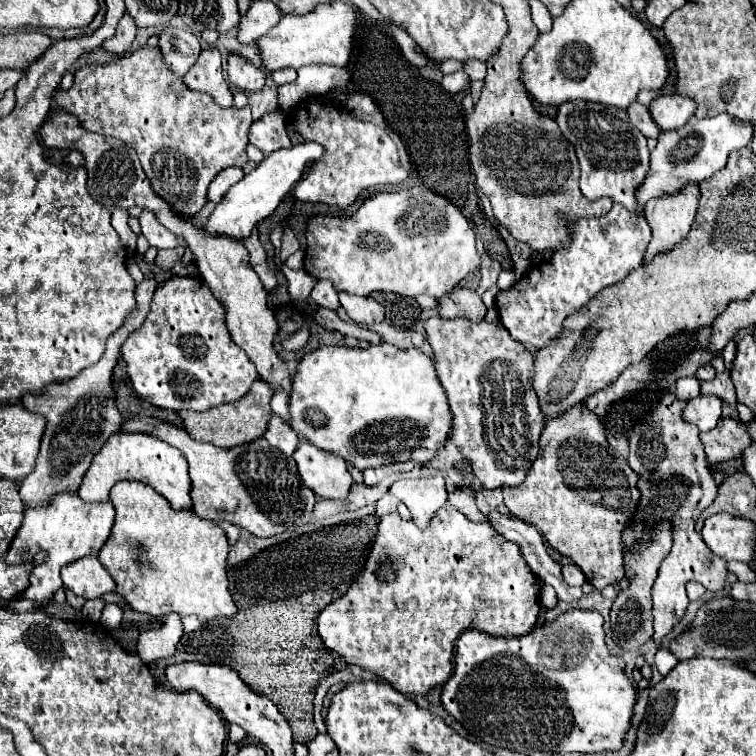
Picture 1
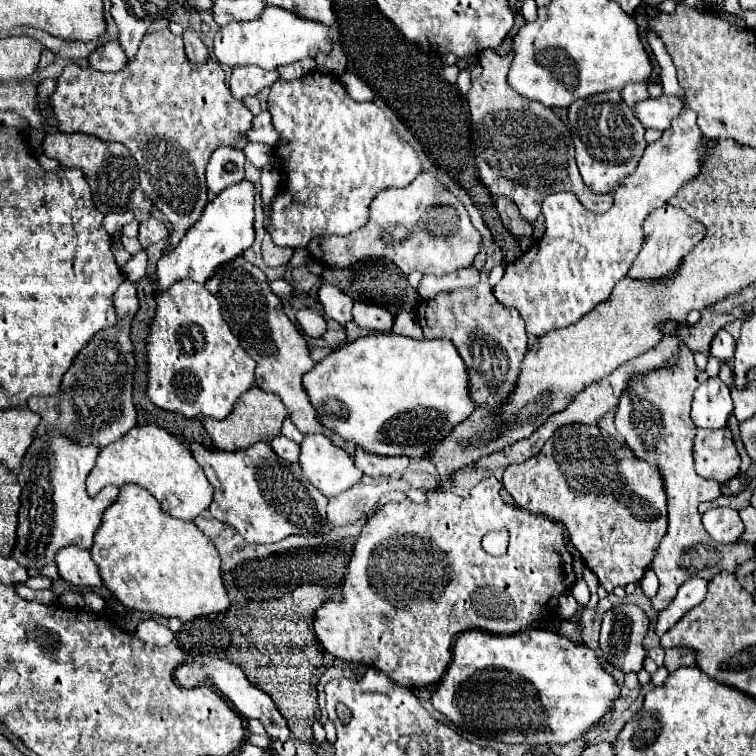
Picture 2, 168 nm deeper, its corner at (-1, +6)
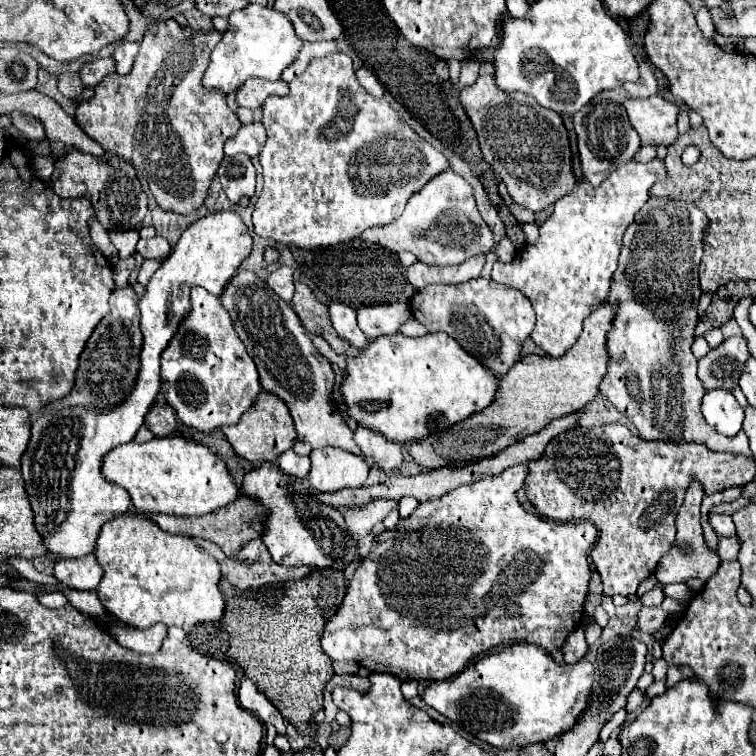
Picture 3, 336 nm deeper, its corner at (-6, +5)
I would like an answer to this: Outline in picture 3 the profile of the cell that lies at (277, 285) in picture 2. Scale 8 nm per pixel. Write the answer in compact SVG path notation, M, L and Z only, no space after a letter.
M280 266L280 268L276 268L276 270L268 276L268 280L266 280L266 284L268 284L282 300L286 300L286 302L290 302L292 296L294 296L292 272L294 272L292 266Z

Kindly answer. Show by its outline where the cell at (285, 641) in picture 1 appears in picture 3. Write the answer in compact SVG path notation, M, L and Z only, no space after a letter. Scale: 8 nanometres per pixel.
M220 580L220 592L226 600L224 616L218 622L206 624L210 632L194 632L188 642L206 656L228 658L244 670L244 674L256 684L256 688L280 710L280 714L302 734L312 734L316 730L314 714L322 710L322 692L332 680L332 660L324 656L320 648L320 636L324 624L336 614L342 598L346 594L346 584L278 584L268 588L258 588L252 592L240 592L228 580Z

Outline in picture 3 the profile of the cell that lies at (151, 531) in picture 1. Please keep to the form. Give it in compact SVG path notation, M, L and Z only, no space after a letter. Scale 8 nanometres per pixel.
M126 512L124 516L112 518L102 524L100 536L96 540L94 556L104 568L104 578L96 588L100 604L106 612L114 614L120 622L134 628L148 628L152 624L180 626L188 628L200 622L216 622L224 612L224 598L218 590L220 582L220 564L208 556L204 550L196 548L194 540L180 534L168 534L160 530L152 520L140 518Z

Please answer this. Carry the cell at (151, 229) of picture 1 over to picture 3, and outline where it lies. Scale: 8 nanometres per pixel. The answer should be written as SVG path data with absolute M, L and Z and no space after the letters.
M154 236L154 238L150 238L150 240L140 240L138 246L136 246L136 252L138 252L142 258L148 258L148 260L150 260L150 258L164 260L164 258L172 252L172 248L170 248L170 244L168 244L166 238Z

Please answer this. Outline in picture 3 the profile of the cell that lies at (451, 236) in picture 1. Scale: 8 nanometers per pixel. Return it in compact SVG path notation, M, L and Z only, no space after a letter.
M452 170L432 178L418 194L414 194L408 200L406 210L392 224L370 228L362 234L362 238L394 252L408 250L428 266L462 264L470 256L488 252L496 252L498 260L508 262L516 252L516 246L510 242L510 238L504 236L498 242L494 240L490 226L482 220L476 208L472 186Z

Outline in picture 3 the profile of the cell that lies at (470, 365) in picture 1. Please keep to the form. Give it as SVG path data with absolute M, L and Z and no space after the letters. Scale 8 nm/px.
M484 278L458 286L432 284L428 288L420 288L414 292L410 308L414 318L424 324L428 332L446 332L460 342L468 354L496 372L496 376L504 376L520 358L520 346L536 322L534 308L520 290Z

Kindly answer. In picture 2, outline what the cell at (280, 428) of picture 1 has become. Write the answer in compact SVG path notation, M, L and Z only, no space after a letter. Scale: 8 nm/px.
M277 435L277 437L271 441L271 447L273 447L273 451L275 451L279 457L283 457L283 459L287 459L287 461L291 461L291 463L295 463L297 457L299 457L299 445L297 445L295 441L287 439L285 435Z

